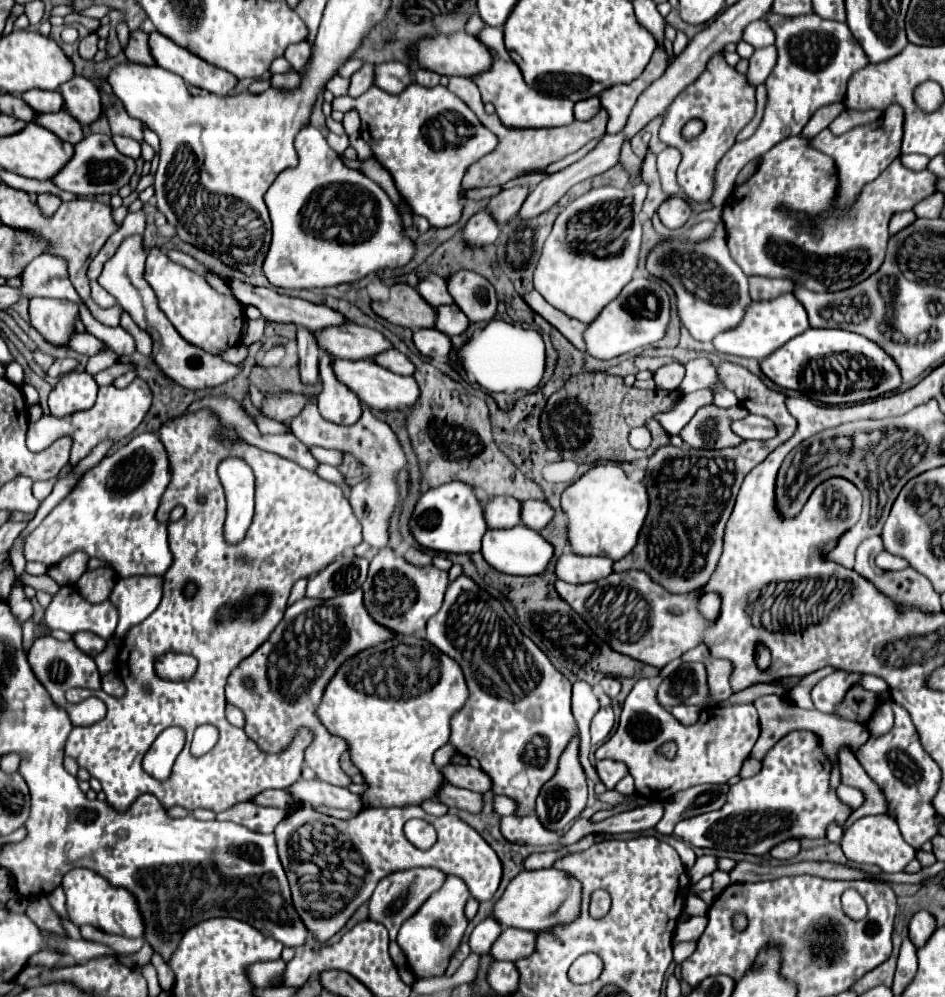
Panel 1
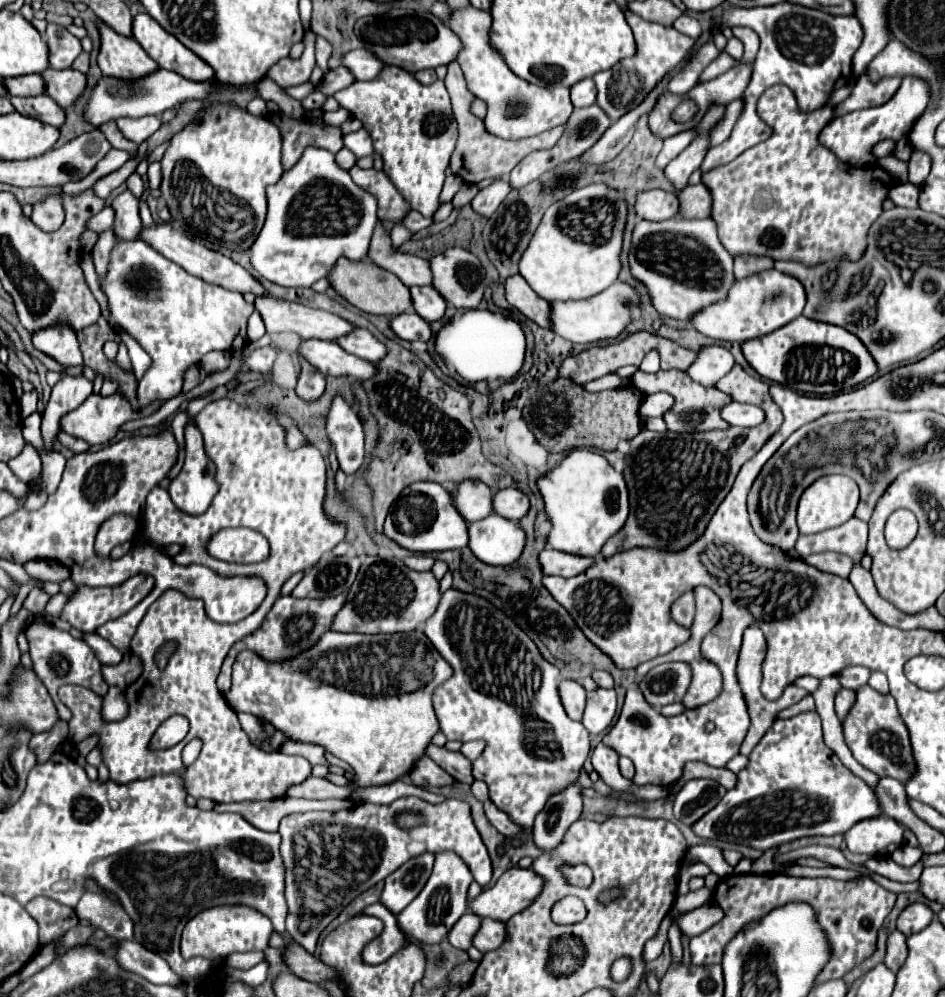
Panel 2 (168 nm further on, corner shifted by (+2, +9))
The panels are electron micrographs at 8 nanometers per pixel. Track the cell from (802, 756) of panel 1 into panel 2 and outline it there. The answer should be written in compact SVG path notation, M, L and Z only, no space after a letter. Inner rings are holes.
M800 713L790 719L774 721L774 725L750 753L750 763L738 773L736 787L726 791L722 801L712 811L692 823L692 831L704 839L720 839L740 845L746 843L748 847L766 851L800 837L846 833L856 821L876 817L880 813L882 811L874 791L852 771L848 771L834 751L824 745L820 717L816 713Z

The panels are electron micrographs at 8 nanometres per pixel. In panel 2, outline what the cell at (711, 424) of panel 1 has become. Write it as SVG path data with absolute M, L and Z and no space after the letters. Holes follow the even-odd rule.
M636 371L630 381L634 383L634 387L638 387L644 393L650 391L666 391L670 395L674 395L676 403L670 411L664 413L664 421L668 425L670 431L676 433L694 433L694 431L712 431L712 429L728 429L730 425L720 417L720 411L724 409L724 405L728 405L732 401L730 395L718 391L718 389L708 389L702 387L700 383L692 381L684 371L658 371L658 373L644 373L644 371Z

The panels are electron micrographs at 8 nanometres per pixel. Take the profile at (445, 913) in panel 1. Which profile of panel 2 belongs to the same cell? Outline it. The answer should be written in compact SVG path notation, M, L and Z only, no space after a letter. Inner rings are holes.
M444 851L436 855L434 871L426 883L426 887L420 891L420 895L398 915L398 927L404 935L412 937L420 945L438 945L446 939L448 931L454 927L454 923L466 913L466 891L472 883L470 869L464 865L464 861L454 855L452 851Z

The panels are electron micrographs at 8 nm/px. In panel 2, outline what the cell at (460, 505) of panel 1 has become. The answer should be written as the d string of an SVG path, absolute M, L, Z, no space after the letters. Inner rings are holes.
M432 481L412 483L402 491L402 495L396 499L386 517L384 533L394 539L400 547L416 553L468 547L468 523L460 515L460 511L456 511L452 493L440 487L440 483Z

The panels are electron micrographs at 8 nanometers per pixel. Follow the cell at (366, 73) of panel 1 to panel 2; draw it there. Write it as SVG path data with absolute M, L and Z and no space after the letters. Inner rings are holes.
M336 67L336 69L332 69L322 81L324 81L324 85L318 85L316 89L320 89L324 95L334 95L336 91L348 87L348 85L350 85L352 81L356 81L356 79L354 79L352 73L346 71L346 67Z

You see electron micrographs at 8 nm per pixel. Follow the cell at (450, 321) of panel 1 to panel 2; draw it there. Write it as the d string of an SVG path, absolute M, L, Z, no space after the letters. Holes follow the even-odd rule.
M412 287L412 303L416 313L426 319L428 323L432 321L440 321L446 313L446 303L444 297L438 295L438 291L434 287Z

